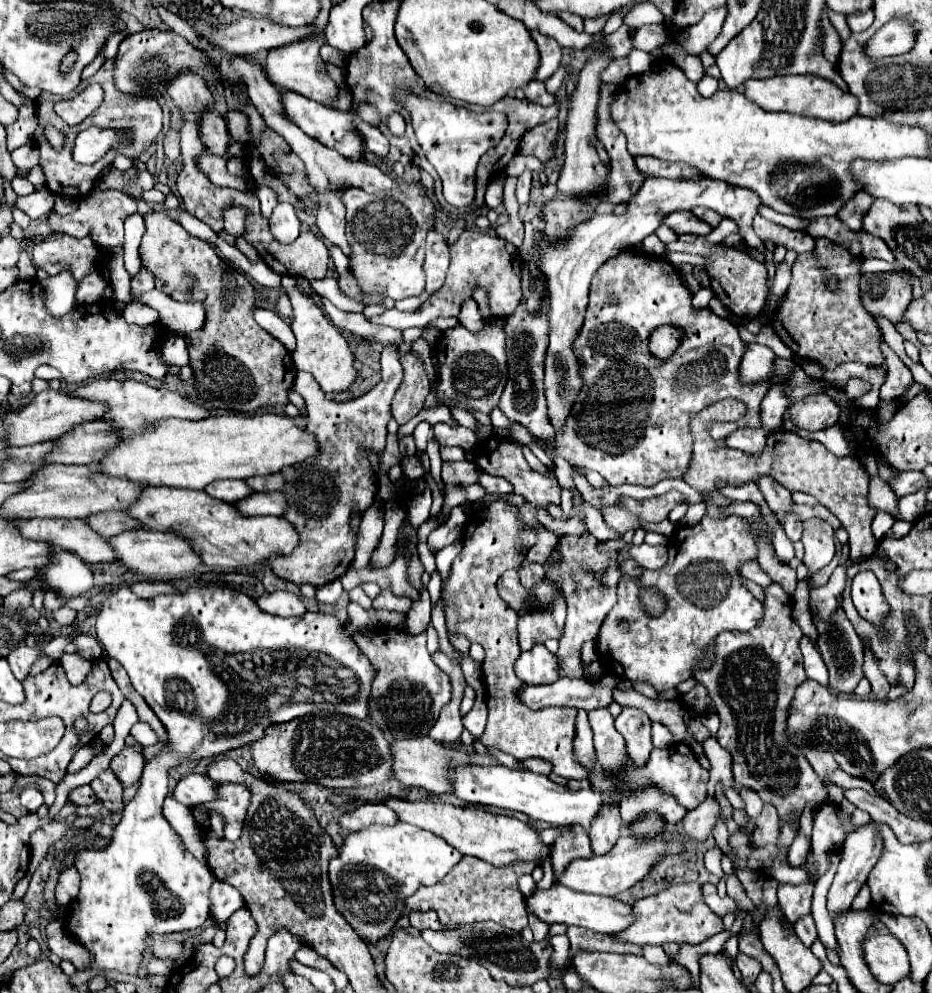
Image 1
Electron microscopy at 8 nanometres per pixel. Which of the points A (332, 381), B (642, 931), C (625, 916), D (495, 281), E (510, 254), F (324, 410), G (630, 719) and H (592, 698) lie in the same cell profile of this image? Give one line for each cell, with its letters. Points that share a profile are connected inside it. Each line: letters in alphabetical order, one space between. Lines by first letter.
A
B
C
D E
F
G
H

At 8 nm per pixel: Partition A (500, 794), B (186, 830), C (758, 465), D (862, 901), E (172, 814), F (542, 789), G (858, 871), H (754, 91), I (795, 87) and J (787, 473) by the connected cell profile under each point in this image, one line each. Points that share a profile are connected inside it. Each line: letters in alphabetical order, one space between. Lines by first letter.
A F
B E
C J
D
G
H I

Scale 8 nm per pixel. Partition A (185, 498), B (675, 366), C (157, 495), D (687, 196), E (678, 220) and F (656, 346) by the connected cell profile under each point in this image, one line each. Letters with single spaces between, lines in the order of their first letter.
A C
B
D
E
F

